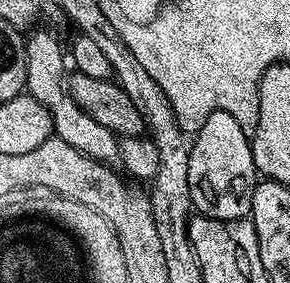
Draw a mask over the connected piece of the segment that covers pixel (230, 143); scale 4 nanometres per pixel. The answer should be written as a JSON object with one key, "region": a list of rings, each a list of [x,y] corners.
{"region":[[[224,110],[208,114],[204,126],[193,133],[188,158],[188,186],[193,211],[217,220],[241,220],[249,217],[254,186],[260,177],[254,167],[250,136],[240,130],[240,122]]]}

